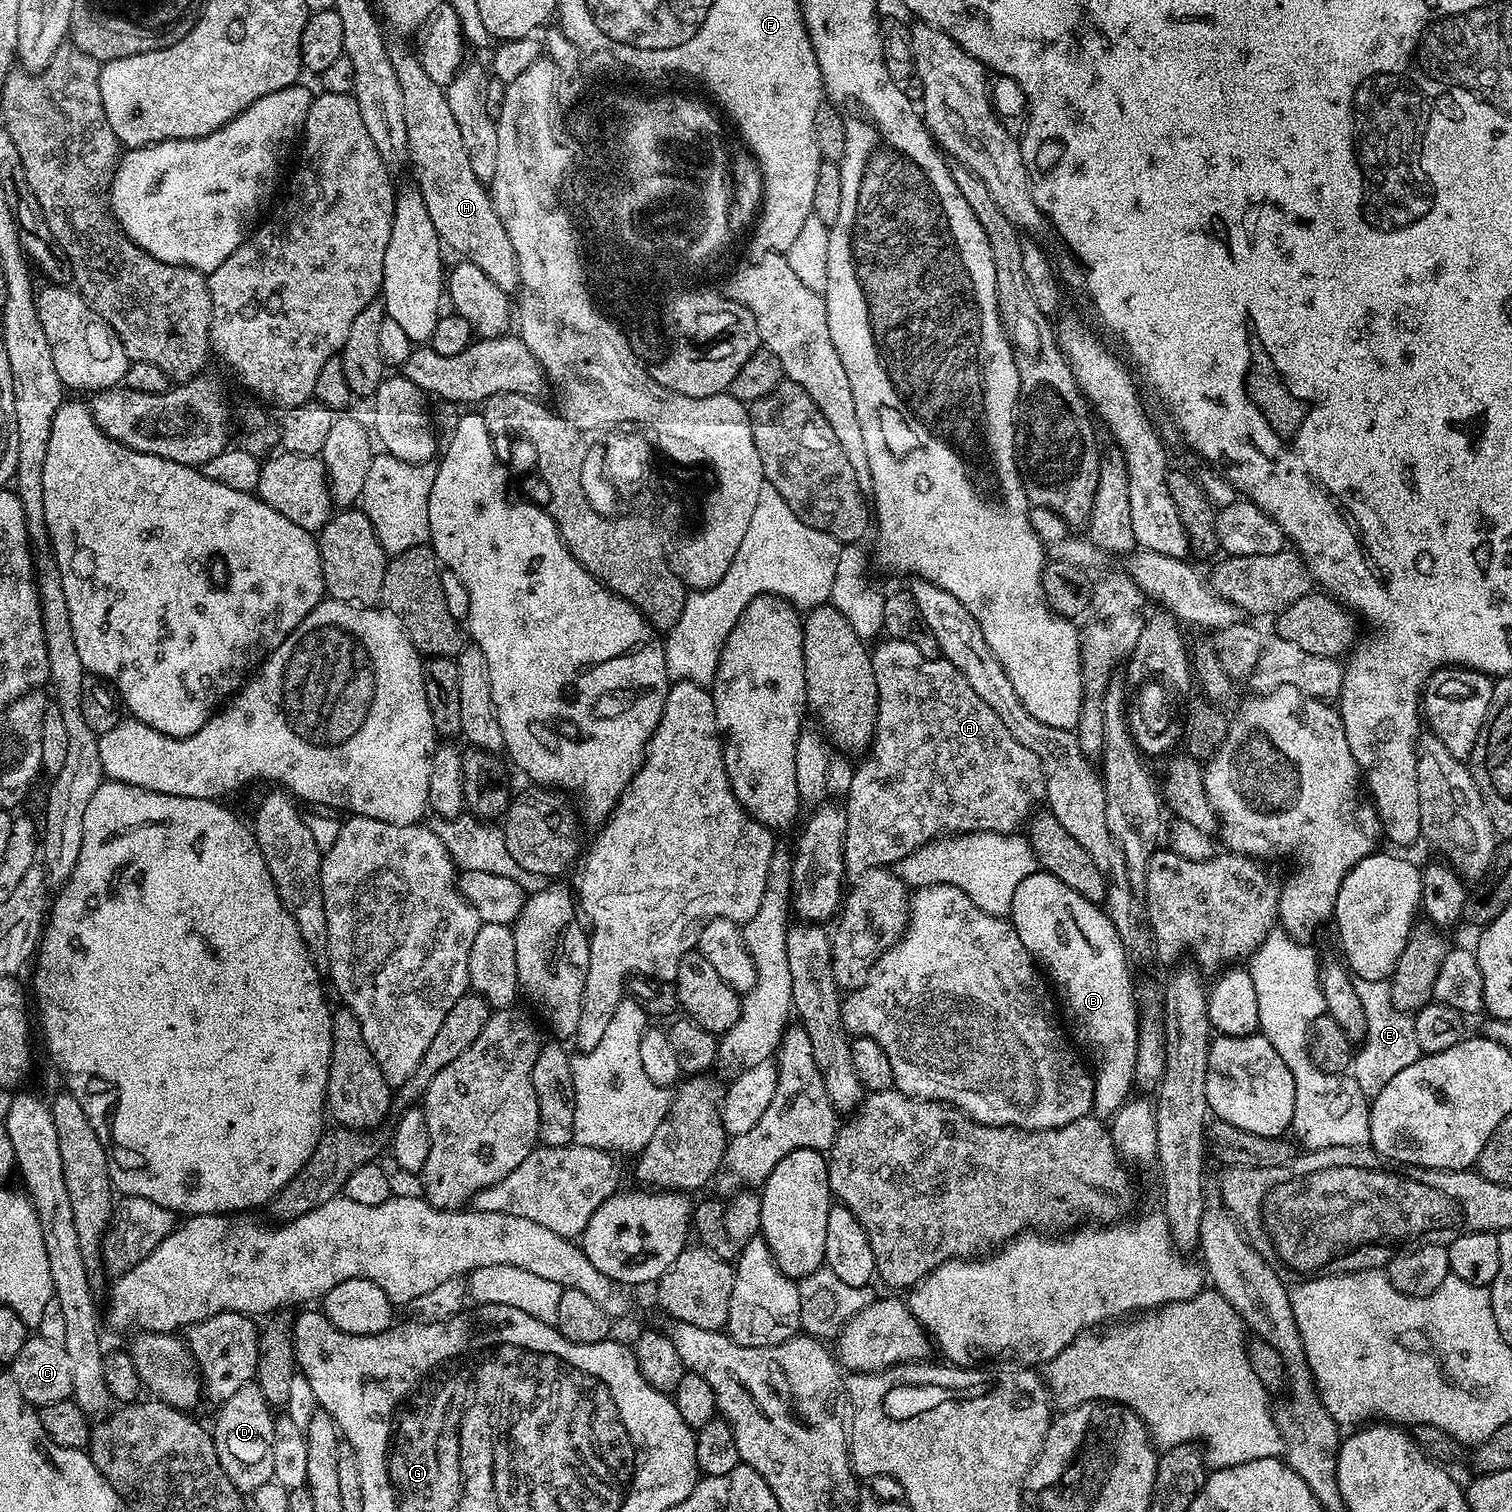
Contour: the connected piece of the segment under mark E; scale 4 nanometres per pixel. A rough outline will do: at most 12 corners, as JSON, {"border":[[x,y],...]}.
{"border":[[1388,980],[1353,984],[1366,1015],[1352,1078],[1374,1098],[1421,1056]]}

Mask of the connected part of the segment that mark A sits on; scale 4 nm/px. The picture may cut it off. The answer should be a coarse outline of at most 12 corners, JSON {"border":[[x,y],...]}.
{"border":[[871,649],[876,737],[846,793],[863,874],[1015,833],[1044,763],[948,660]]}

